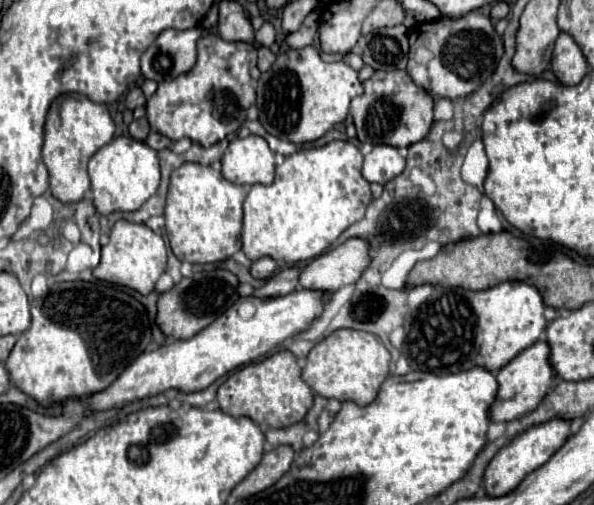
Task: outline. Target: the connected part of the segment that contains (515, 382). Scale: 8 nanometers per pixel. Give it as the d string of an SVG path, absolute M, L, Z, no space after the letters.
M541 339L541 341L533 343L529 349L525 349L523 353L519 353L503 369L497 371L499 393L497 393L497 401L491 407L493 421L513 421L513 419L519 419L539 407L539 403L547 395L547 391L551 389L553 379L555 379L555 371L549 365L549 355L551 355L549 343L545 339Z

